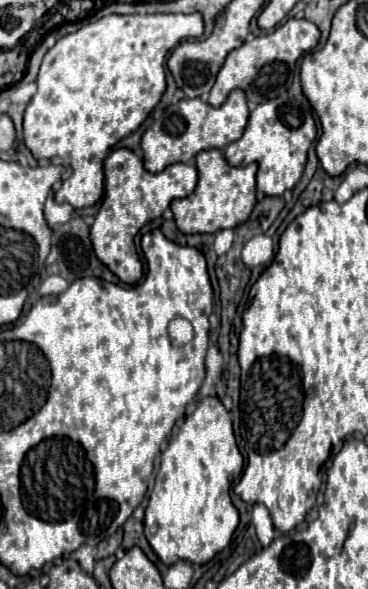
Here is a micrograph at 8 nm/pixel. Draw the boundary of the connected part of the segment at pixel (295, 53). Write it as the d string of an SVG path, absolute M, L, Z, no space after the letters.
M289 19L287 23L277 27L273 33L245 41L239 49L233 49L227 55L225 65L219 71L217 81L211 89L209 103L213 107L221 107L233 89L243 89L247 93L251 109L255 109L259 103L263 103L267 99L279 97L281 93L285 95L291 85L299 57L303 53L311 51L319 43L319 37L321 35L319 35L319 29L315 27L315 23L311 23L307 19Z

